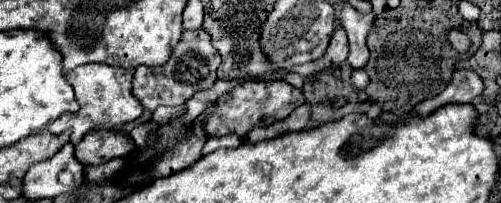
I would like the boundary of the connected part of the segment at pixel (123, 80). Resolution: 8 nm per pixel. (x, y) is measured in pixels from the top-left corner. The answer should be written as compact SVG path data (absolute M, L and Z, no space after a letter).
M86 64L86 66L78 66L74 70L66 72L66 78L76 92L80 110L74 114L62 114L60 118L56 118L50 124L48 130L52 134L60 134L70 128L72 130L70 142L78 144L84 138L84 134L90 130L114 130L114 128L120 128L128 122L140 118L144 108L132 94L132 74L134 74L134 70L112 68L106 64Z

